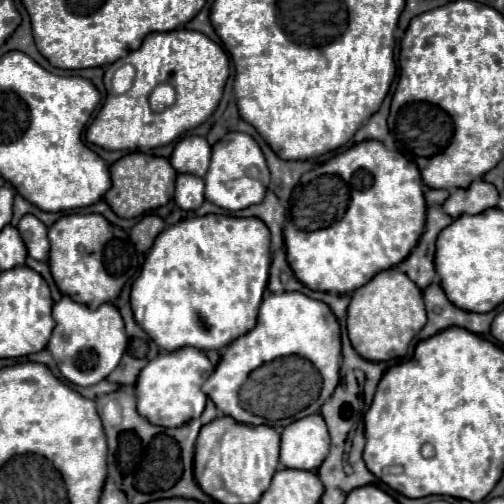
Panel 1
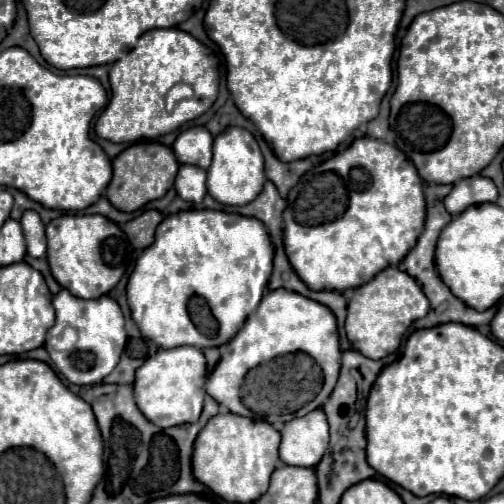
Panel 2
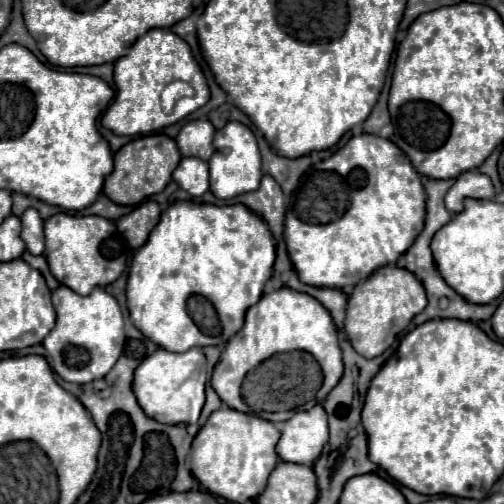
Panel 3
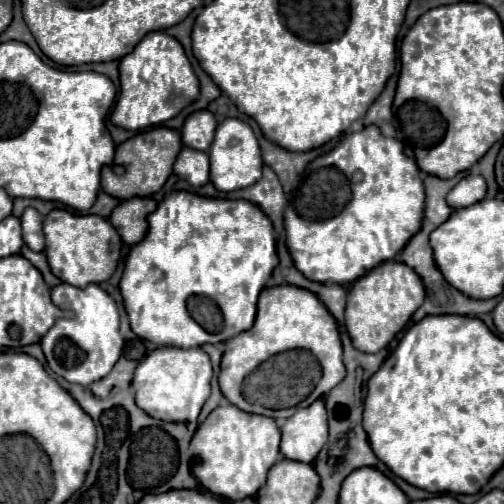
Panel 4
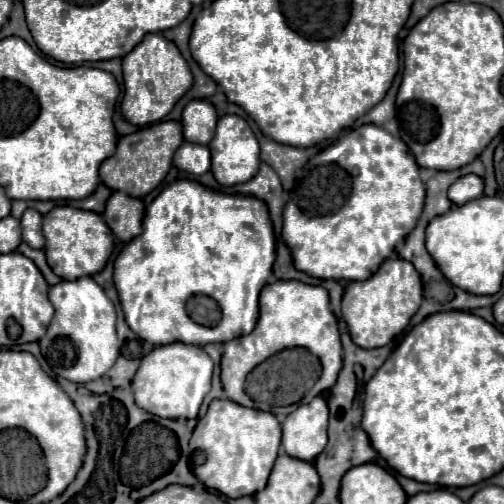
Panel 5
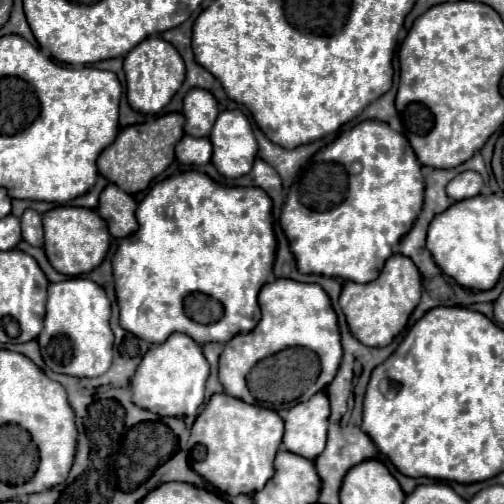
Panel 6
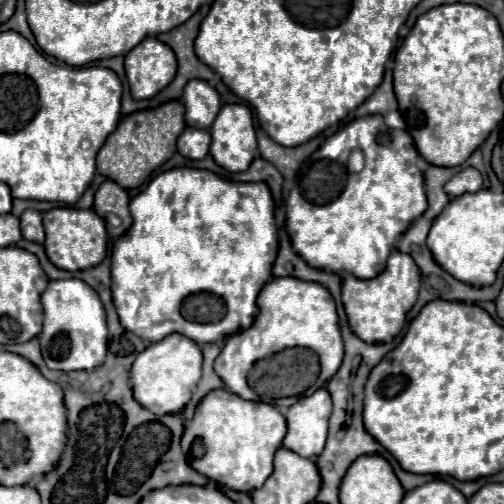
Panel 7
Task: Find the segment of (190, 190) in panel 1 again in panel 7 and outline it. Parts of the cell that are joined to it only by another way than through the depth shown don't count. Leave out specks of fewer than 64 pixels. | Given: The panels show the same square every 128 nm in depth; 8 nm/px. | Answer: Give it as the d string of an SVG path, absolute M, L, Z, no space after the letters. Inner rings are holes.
M186 128L178 138L178 152L190 160L202 160L210 148L210 132Z

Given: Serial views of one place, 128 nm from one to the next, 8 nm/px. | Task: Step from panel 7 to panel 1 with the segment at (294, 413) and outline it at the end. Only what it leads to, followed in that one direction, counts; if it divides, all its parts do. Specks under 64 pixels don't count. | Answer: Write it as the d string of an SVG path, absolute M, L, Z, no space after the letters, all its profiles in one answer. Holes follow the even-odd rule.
M320 414L292 422L282 432L280 464L284 468L300 468L316 472L330 450L330 436Z

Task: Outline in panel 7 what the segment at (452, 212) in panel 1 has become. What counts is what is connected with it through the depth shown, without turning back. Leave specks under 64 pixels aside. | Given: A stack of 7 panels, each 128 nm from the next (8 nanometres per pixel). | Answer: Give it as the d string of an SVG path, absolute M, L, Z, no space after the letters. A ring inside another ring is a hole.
M466 168L462 172L458 172L452 180L448 180L448 184L444 186L446 194L450 198L462 196L464 192L478 192L482 188L482 176L476 168Z

